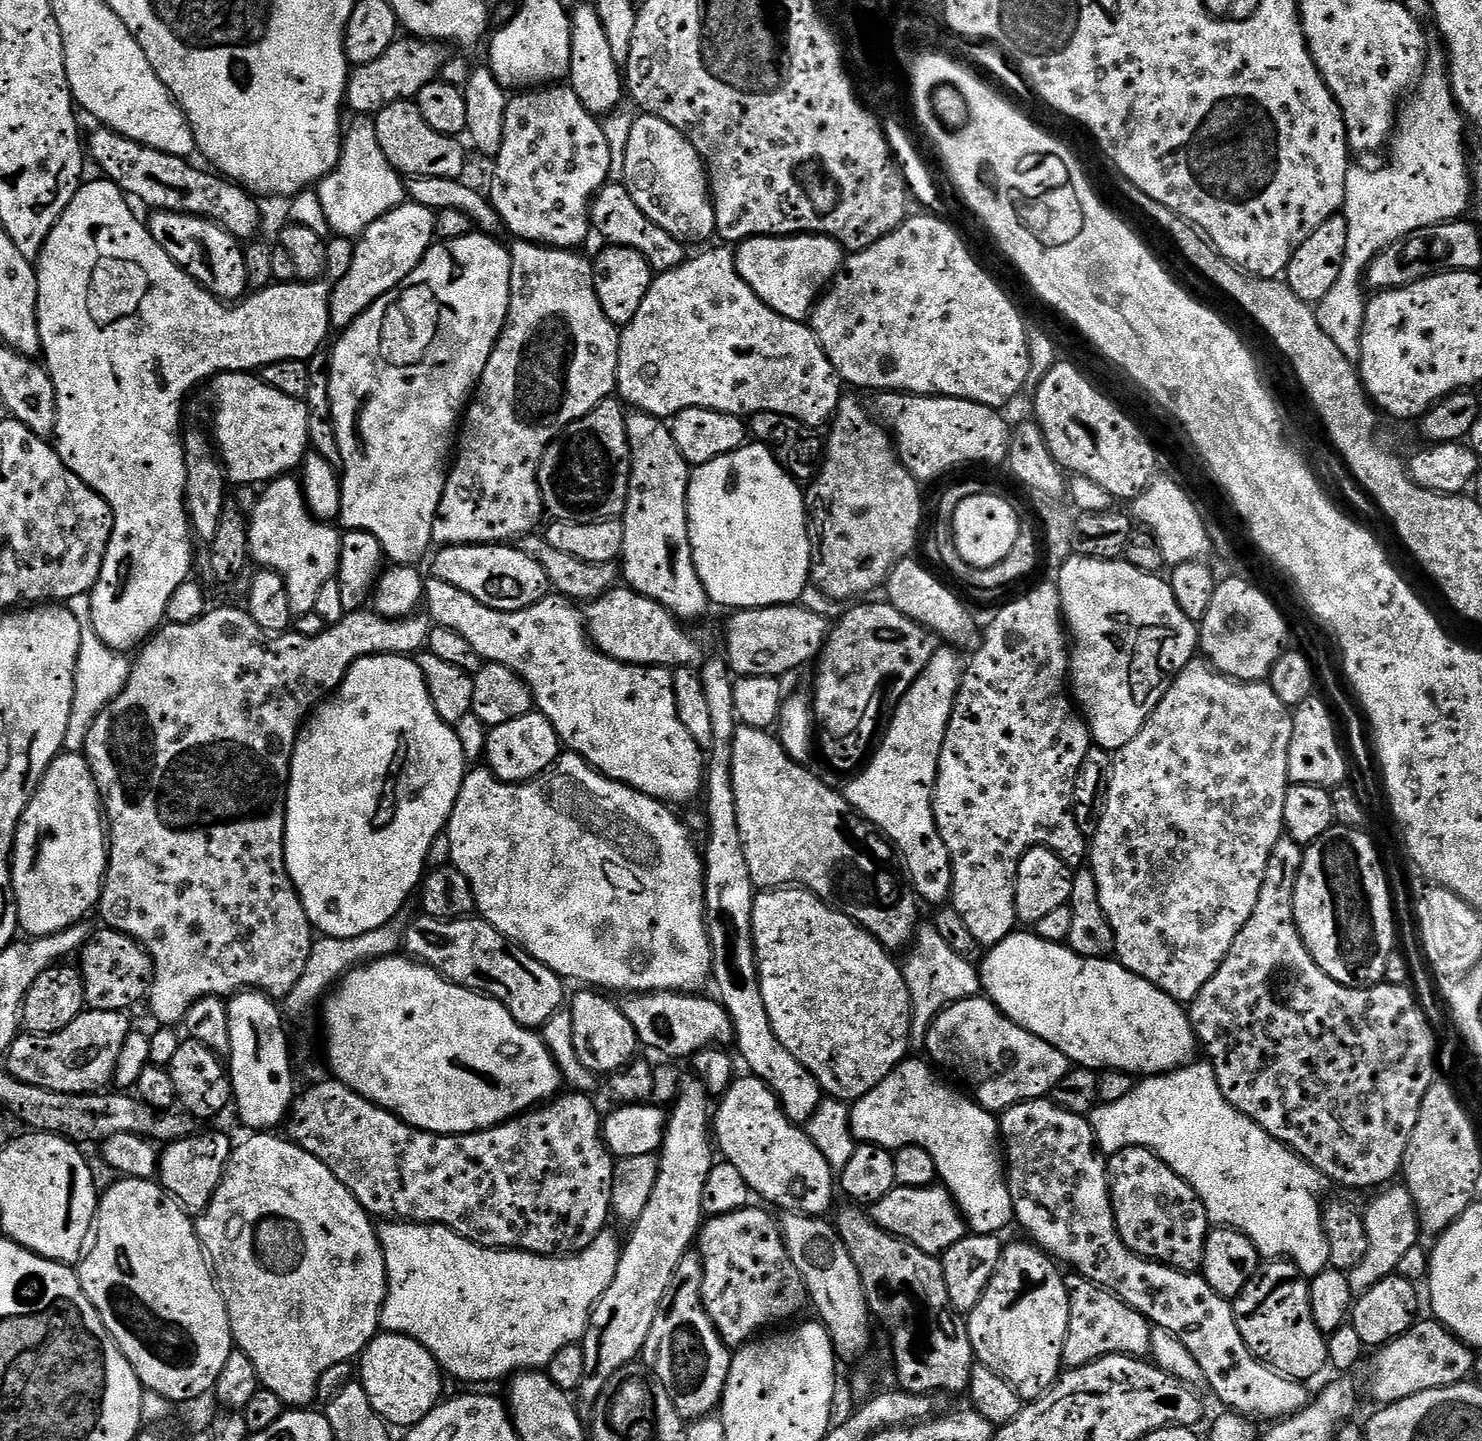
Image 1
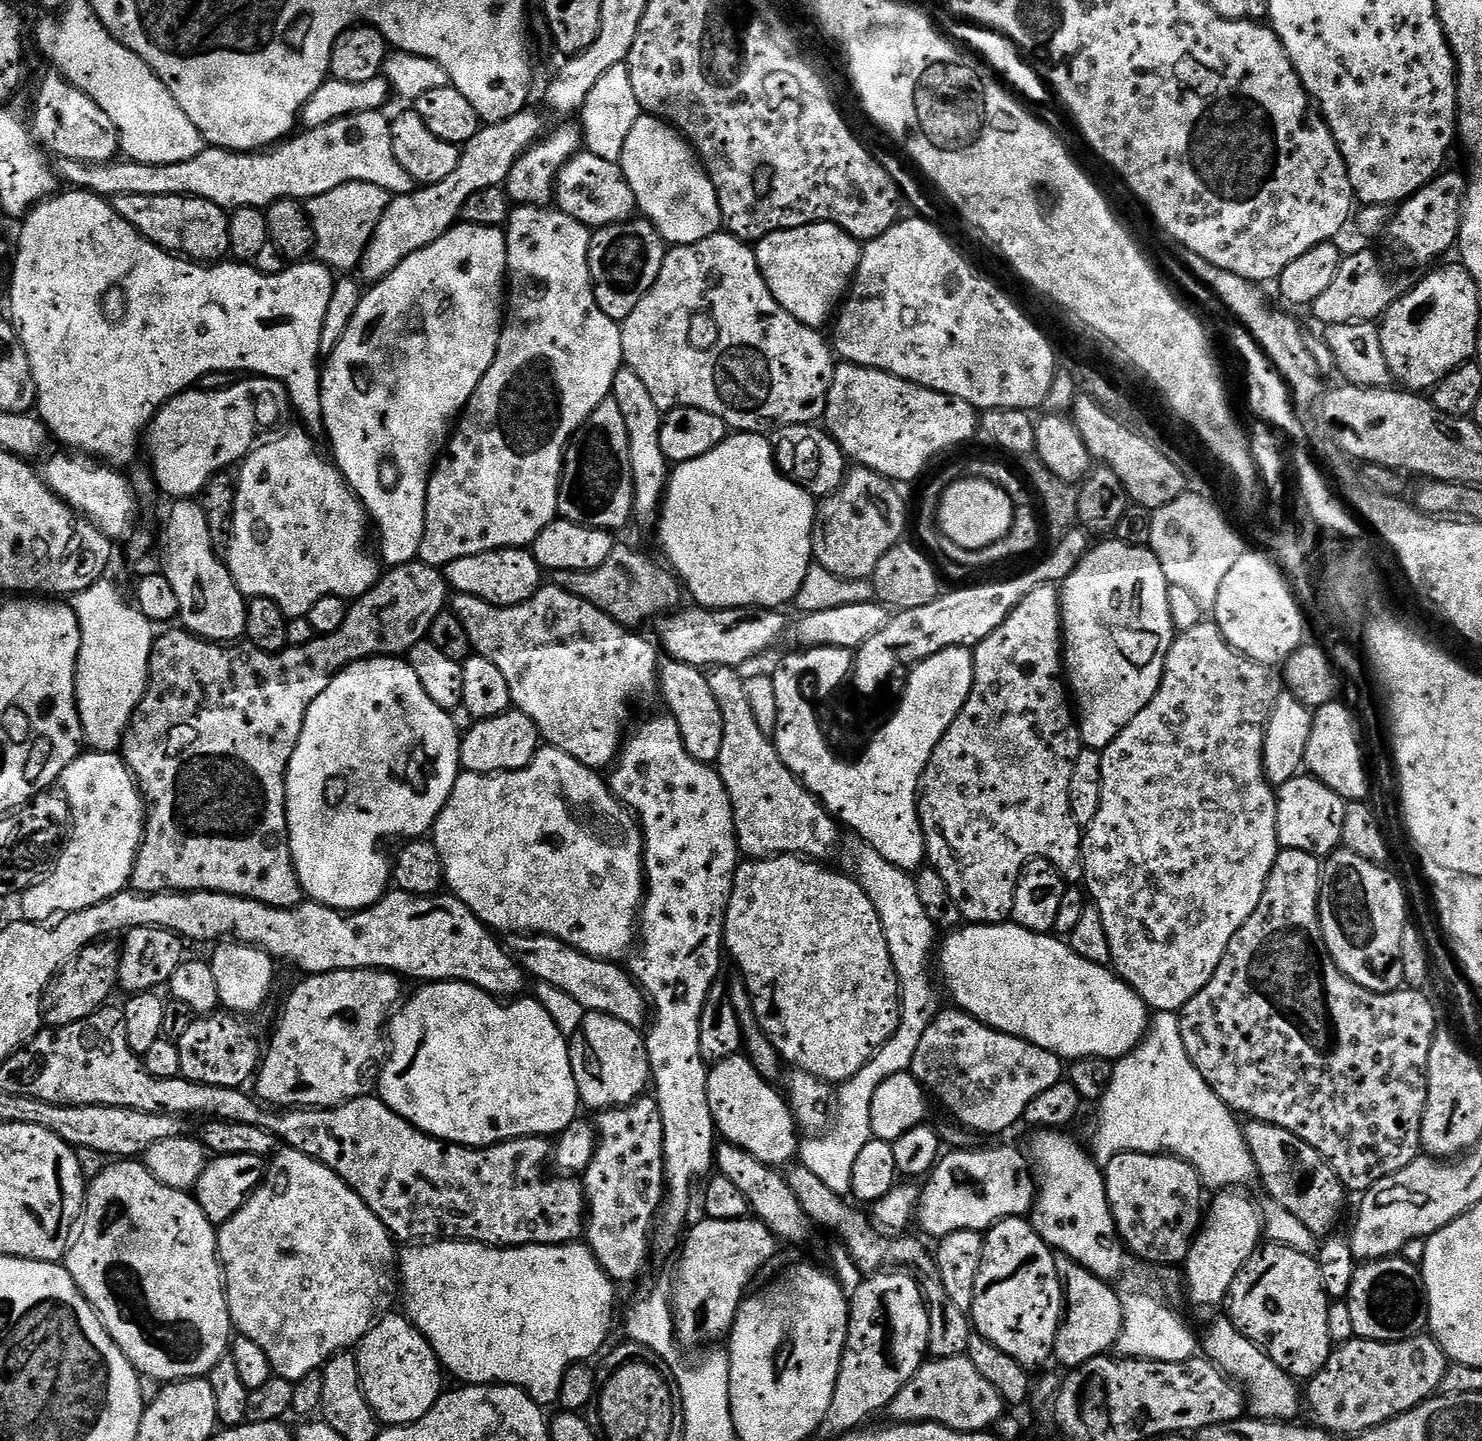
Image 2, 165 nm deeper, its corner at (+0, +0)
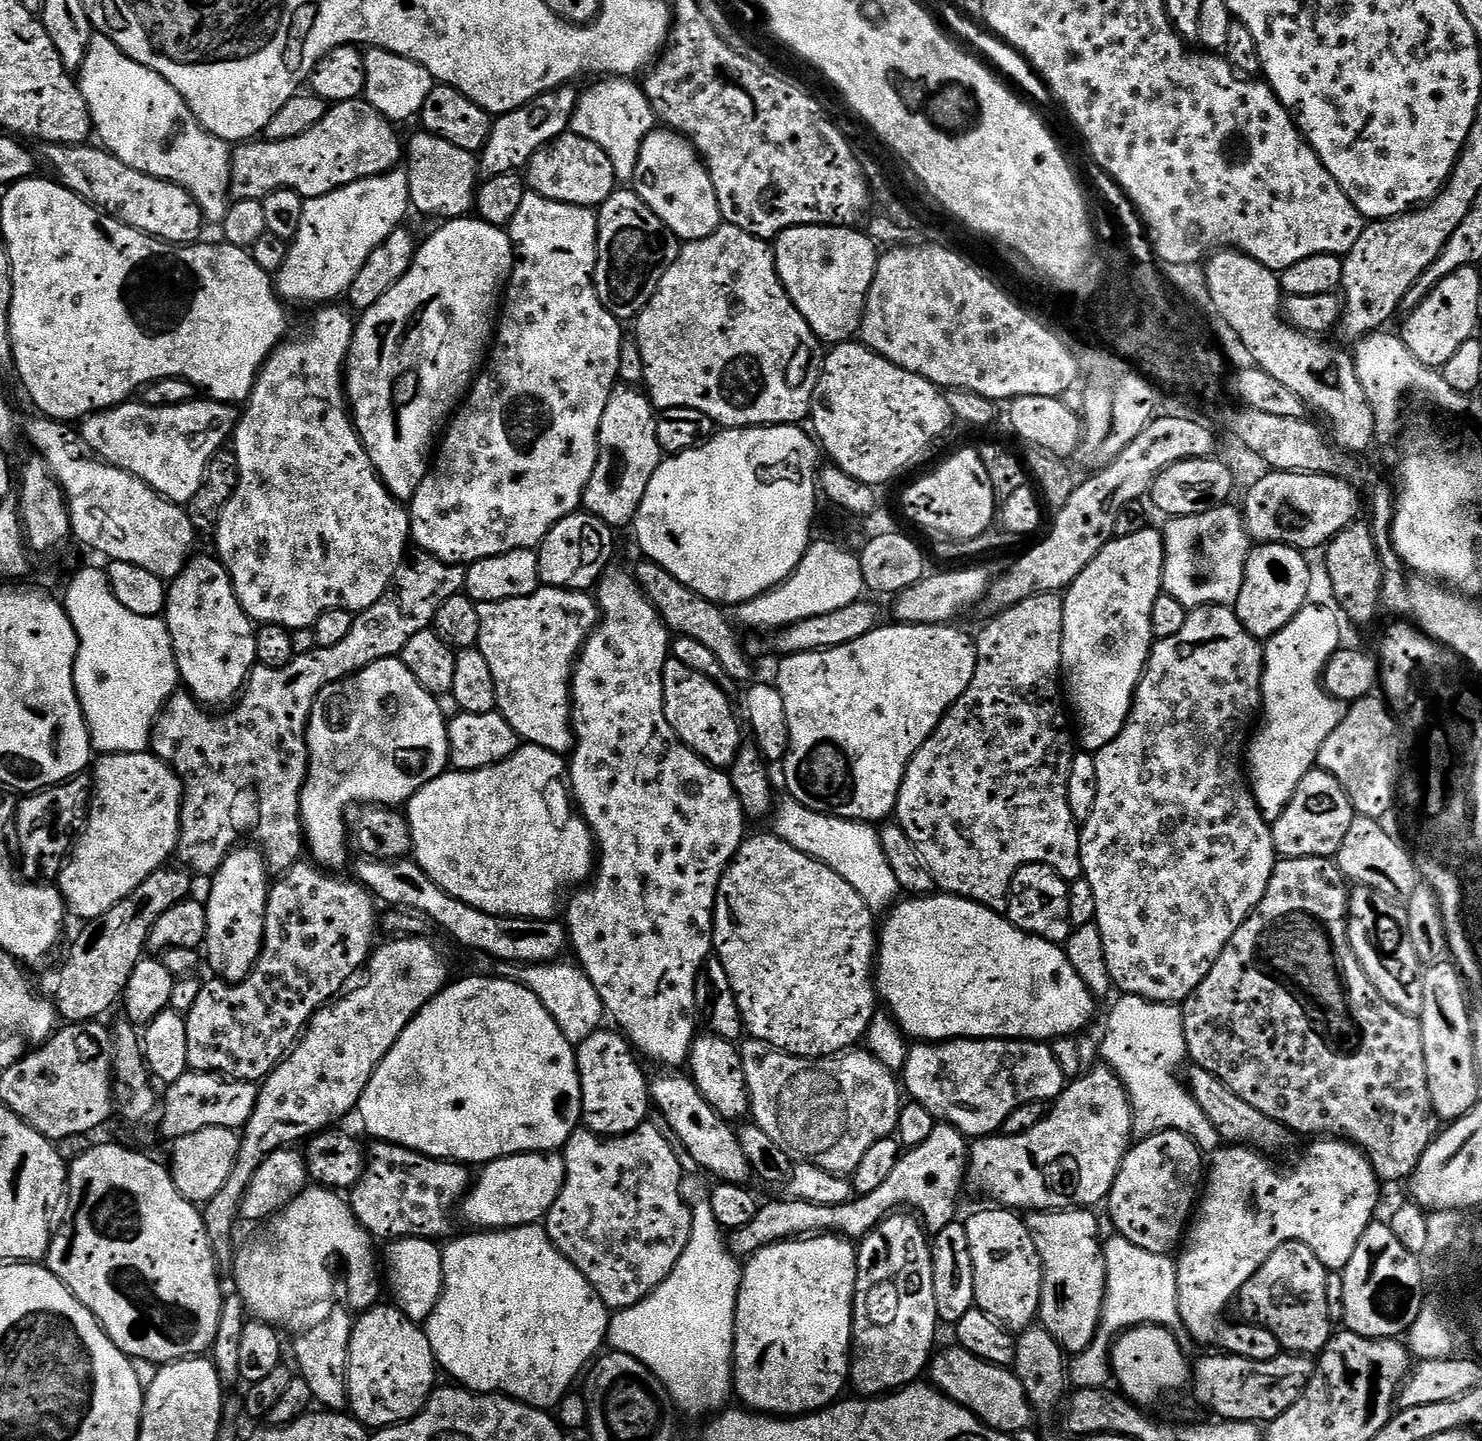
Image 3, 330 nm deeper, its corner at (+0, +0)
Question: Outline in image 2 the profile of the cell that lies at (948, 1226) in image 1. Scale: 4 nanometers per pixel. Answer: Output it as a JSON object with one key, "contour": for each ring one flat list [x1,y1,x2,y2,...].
{"contour":[[1016,1148,948,1151,928,1173,920,1191,915,1223,926,1235,943,1238,962,1230,983,1234,1007,1216,1027,1217,1031,1213,1038,1184,1030,1171,1029,1157,1021,1149,1021,1153]]}

